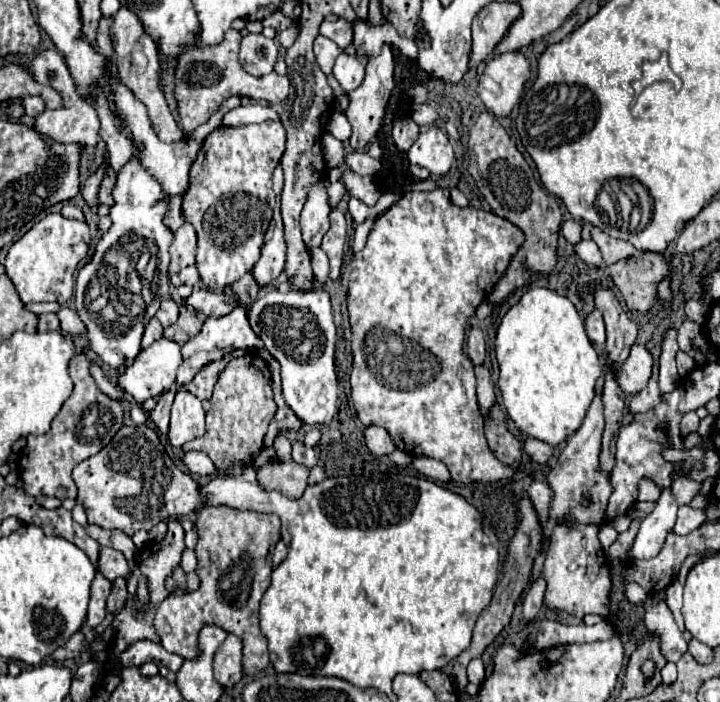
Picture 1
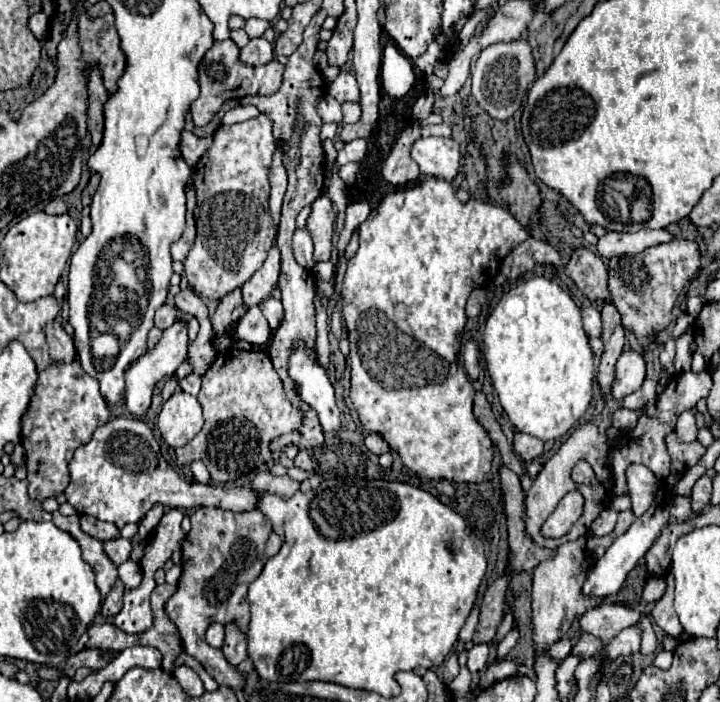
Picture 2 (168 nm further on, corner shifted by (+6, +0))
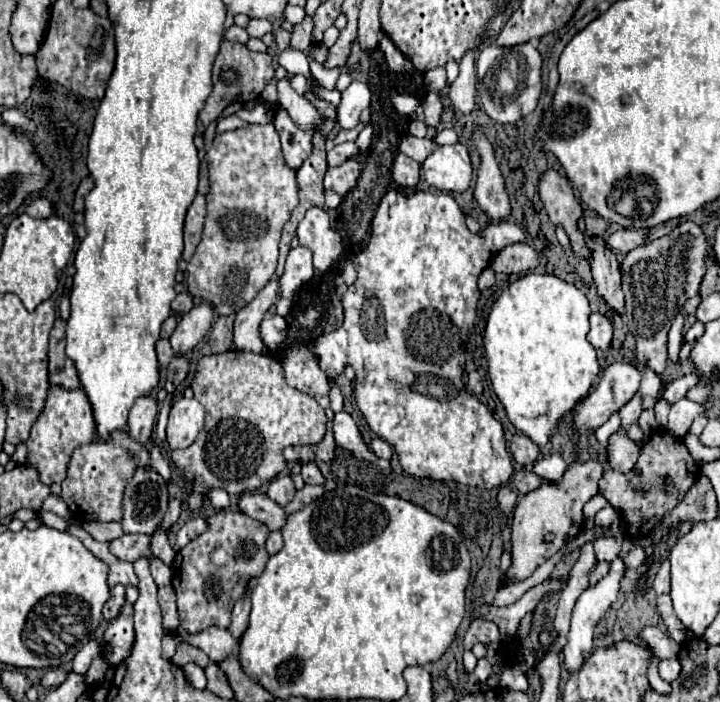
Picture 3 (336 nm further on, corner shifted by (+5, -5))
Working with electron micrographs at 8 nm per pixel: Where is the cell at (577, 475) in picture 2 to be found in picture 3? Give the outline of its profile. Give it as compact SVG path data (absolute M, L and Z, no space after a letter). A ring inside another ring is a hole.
M659 429L643 443L637 467L641 473L639 475L629 473L629 477L621 475L619 471L613 471L613 469L605 471L599 481L599 493L609 503L613 503L613 507L617 511L621 511L631 537L647 537L653 531L655 523L663 515L667 515L677 503L681 503L687 489L697 481L699 465L689 455L683 439L673 437L671 433ZM637 489L643 489L645 497L641 497L637 493Z

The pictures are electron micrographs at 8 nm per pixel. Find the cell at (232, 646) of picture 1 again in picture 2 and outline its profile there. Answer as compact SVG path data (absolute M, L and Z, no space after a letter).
M236 622L226 624L226 640L224 640L222 652L224 652L226 660L234 666L238 666L242 660L248 658L248 654L246 654L246 636L236 626Z

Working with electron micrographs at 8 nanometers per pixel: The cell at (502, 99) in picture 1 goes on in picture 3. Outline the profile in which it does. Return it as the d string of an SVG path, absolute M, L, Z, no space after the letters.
M523 43L515 47L497 47L497 45L483 45L479 59L477 59L477 91L483 111L495 123L515 123L527 113L531 113L541 95L541 55L533 43Z

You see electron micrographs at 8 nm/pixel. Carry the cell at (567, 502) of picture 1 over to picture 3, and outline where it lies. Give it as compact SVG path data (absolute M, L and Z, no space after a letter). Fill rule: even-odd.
M575 459L569 463L565 475L557 483L541 485L539 489L523 495L523 499L515 507L513 525L511 525L511 541L513 541L513 563L507 573L509 581L527 579L541 563L545 563L551 555L555 555L563 543L583 529L583 507L585 503L597 495L597 481L603 475L603 465L597 459ZM545 533L555 533L553 543L543 543Z

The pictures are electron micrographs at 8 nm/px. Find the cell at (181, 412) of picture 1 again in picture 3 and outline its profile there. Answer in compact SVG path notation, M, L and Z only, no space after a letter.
M181 397L173 403L167 423L167 443L171 449L189 447L205 423L205 407L197 399Z

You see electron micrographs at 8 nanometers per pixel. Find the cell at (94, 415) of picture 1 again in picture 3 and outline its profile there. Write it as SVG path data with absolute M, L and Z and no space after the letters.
M51 385L47 391L45 407L37 421L31 427L31 435L27 439L29 465L37 469L39 481L45 485L63 483L67 477L67 467L71 461L71 453L85 443L91 443L97 437L97 423L93 417L93 407L83 387L63 389L59 385Z

